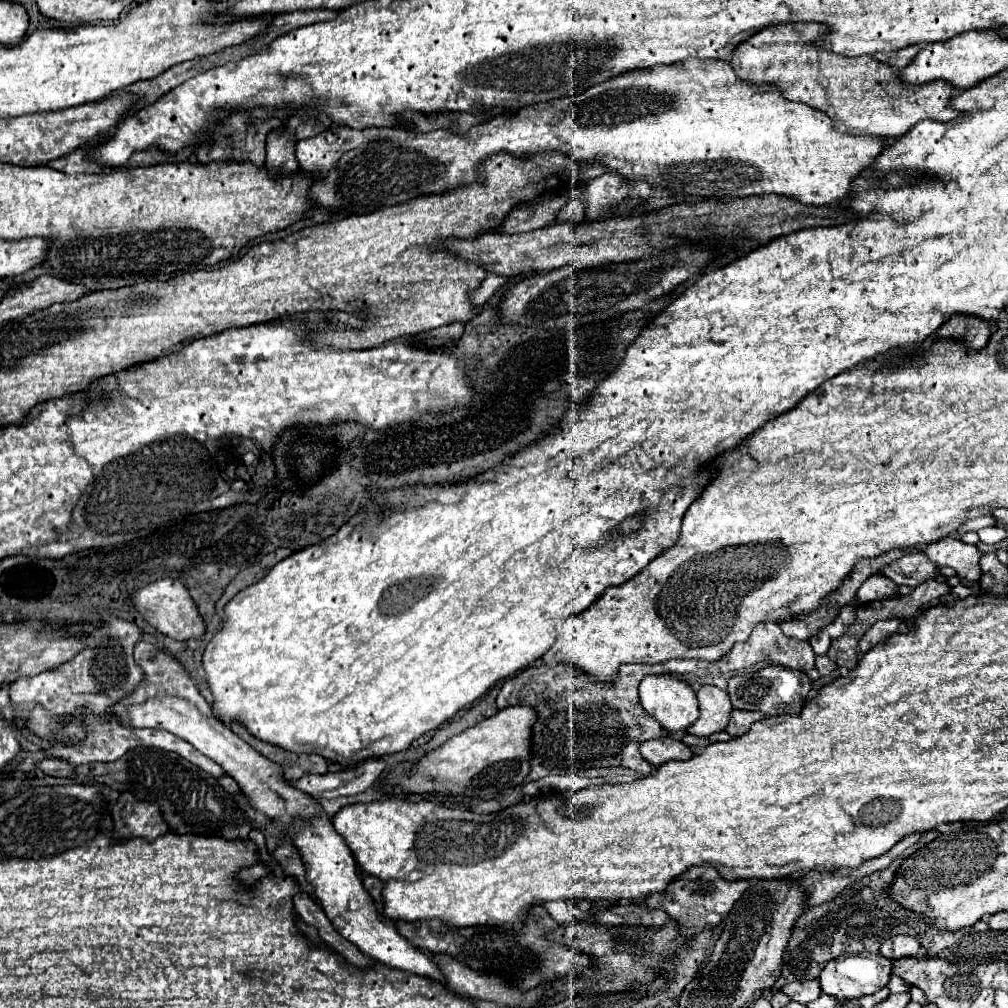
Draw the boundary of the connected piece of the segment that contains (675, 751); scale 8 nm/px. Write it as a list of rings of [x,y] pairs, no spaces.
[[[663,736],[641,744],[641,754],[651,766],[661,766],[669,760],[689,760],[693,756],[693,748],[671,736]]]

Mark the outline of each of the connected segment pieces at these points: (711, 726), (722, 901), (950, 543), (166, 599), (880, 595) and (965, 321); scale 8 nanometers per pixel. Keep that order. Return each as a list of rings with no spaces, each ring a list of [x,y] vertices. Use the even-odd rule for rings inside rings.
[[[701,686],[697,692],[699,700],[699,718],[689,726],[689,734],[709,736],[713,732],[721,732],[727,726],[731,714],[731,702],[725,690],[717,686]]]
[[[697,866],[685,870],[677,880],[671,880],[665,892],[653,892],[653,896],[647,896],[647,906],[661,908],[673,920],[681,920],[681,924],[685,924],[691,930],[699,930],[705,924],[719,924],[729,914],[731,906],[747,890],[747,886],[749,882],[745,880],[725,880],[713,866]]]
[[[947,536],[937,544],[929,544],[929,548],[925,548],[925,556],[929,556],[933,564],[955,568],[961,578],[977,582],[981,576],[981,568],[979,568],[981,552],[977,550],[977,546],[965,544],[957,538]]]
[[[165,578],[165,580],[157,580],[141,590],[137,590],[133,594],[133,600],[135,600],[135,608],[143,614],[143,618],[155,626],[161,634],[173,638],[173,640],[181,640],[181,642],[187,642],[191,638],[201,638],[205,634],[205,622],[197,610],[197,604],[195,600],[191,598],[189,590],[179,582],[179,580],[171,580],[171,578]]]
[[[869,576],[869,580],[865,580],[865,584],[861,584],[857,596],[861,602],[875,602],[875,600],[883,600],[889,596],[897,594],[897,586],[883,576]]]
[[[953,316],[953,320],[947,320],[937,332],[937,340],[941,338],[955,338],[963,340],[969,348],[981,350],[989,340],[989,326],[985,320],[977,320],[977,316]]]

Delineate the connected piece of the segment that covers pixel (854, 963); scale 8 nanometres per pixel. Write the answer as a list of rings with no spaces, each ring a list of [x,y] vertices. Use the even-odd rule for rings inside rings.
[[[869,952],[845,954],[845,956],[839,956],[839,958],[831,960],[829,964],[825,964],[825,968],[819,976],[821,990],[823,990],[823,994],[833,996],[839,1002],[853,1000],[853,998],[859,998],[859,996],[867,996],[867,994],[881,990],[889,982],[891,968],[893,968],[891,960],[887,960],[881,954],[869,954]]]

